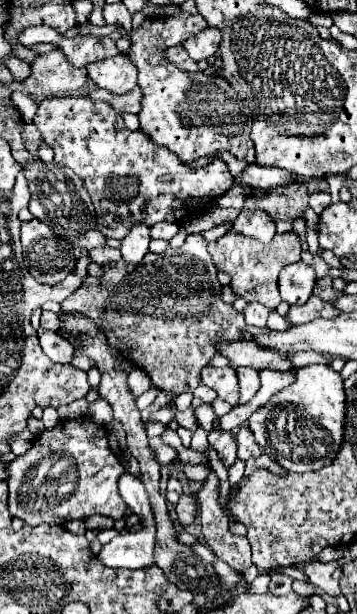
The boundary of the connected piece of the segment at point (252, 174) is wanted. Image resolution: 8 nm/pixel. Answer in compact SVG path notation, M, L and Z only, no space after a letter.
M247 165L239 175L233 177L235 185L247 183L251 187L267 189L273 185L283 185L283 183L293 183L295 177L291 177L289 171L277 169L277 167L261 167L261 165Z

